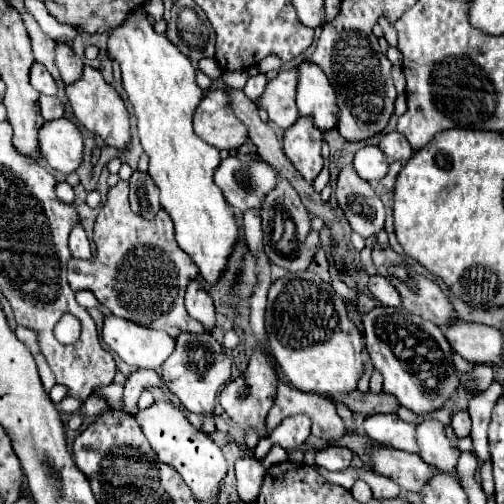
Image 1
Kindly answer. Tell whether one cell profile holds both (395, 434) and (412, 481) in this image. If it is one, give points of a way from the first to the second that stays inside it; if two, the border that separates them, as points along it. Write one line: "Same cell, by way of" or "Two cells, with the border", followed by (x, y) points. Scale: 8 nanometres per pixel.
Two cells, with the border (375, 443), (380, 444), (381, 446), (390, 446), (393, 448), (406, 450), (407, 452), (418, 453)

